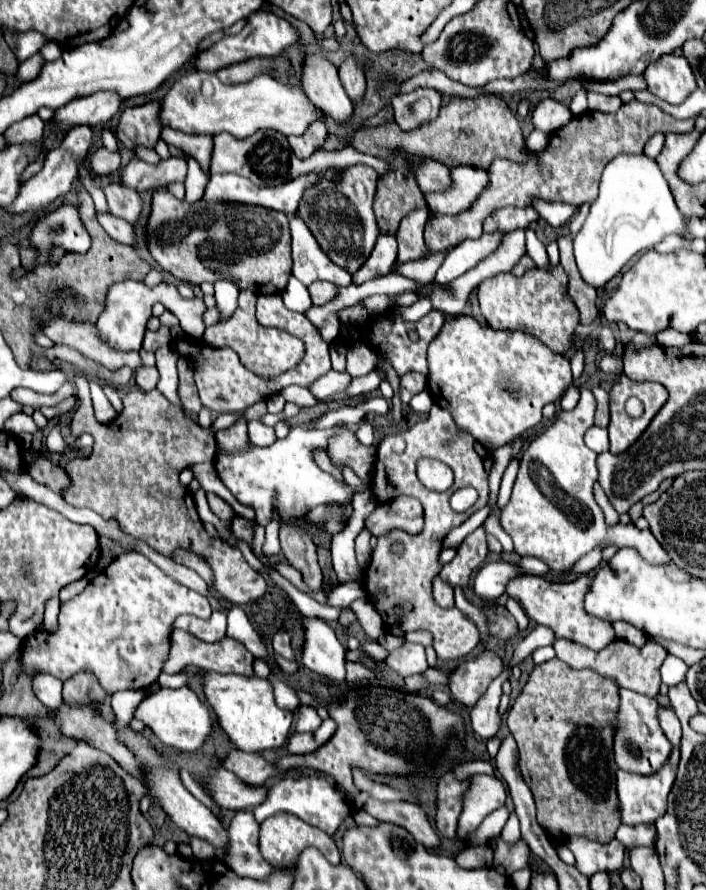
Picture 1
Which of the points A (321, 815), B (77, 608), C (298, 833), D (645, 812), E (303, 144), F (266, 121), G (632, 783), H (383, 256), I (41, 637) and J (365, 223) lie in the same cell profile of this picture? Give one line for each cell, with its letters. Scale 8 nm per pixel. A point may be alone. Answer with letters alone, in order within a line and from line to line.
A
B I
C
D G
E
F
H
J

